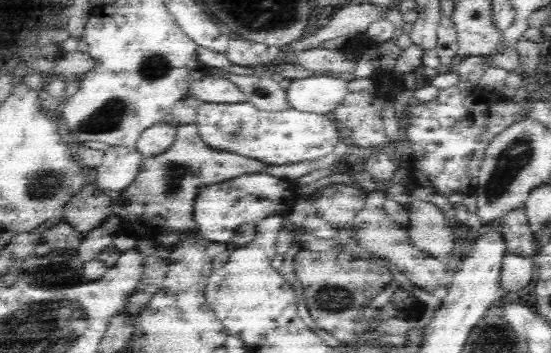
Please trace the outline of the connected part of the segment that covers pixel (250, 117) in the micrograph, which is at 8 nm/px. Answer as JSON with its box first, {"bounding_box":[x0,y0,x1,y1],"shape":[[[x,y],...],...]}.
{"bounding_box":[196,102,344,165],"shape":[[[251,102],[247,103],[205,103],[198,107],[196,124],[199,126],[199,134],[207,146],[219,150],[231,151],[233,153],[257,159],[269,165],[281,165],[296,161],[314,160],[325,154],[333,152],[337,141],[344,137],[334,125],[329,115],[317,115],[296,109],[287,111],[261,111]]]}

